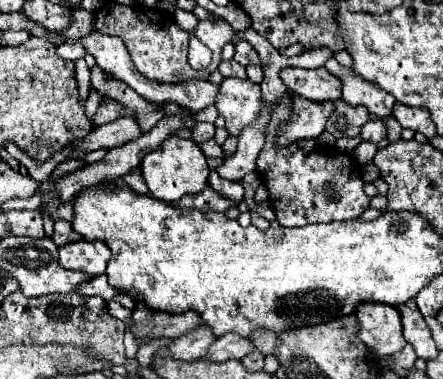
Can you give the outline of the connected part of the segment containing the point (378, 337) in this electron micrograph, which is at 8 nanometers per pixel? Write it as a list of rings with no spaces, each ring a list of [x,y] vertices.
[[[362,302],[356,306],[358,318],[358,338],[376,354],[390,356],[404,348],[406,340],[402,336],[400,314],[390,304]]]

